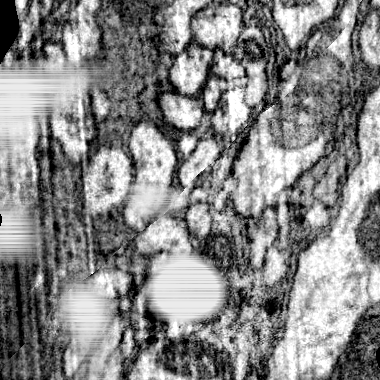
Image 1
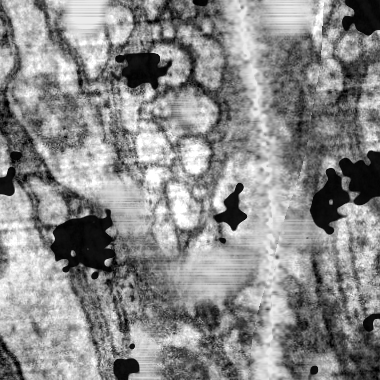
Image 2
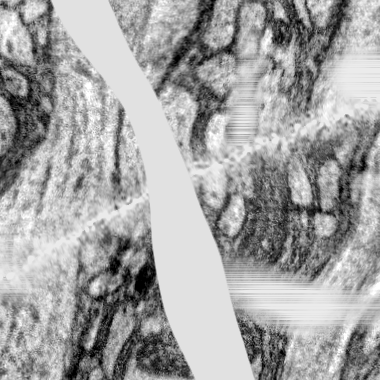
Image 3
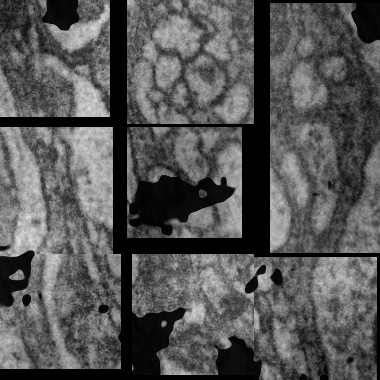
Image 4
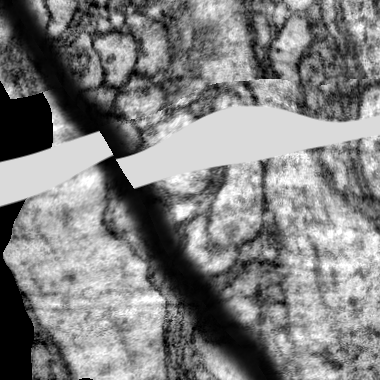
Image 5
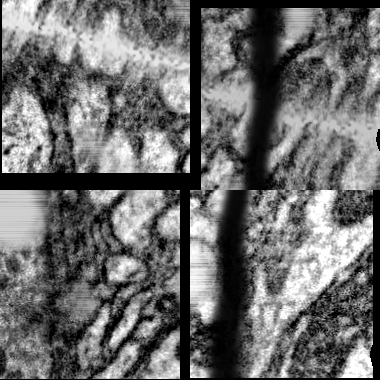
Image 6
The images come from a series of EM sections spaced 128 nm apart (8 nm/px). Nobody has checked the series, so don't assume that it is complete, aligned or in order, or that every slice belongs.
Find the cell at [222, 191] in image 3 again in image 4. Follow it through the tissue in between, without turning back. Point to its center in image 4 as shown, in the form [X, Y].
[194, 166]

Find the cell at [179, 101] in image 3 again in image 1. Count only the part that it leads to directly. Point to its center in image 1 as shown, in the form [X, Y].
[154, 159]

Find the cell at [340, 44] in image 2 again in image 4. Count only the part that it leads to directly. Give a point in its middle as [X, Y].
[335, 68]

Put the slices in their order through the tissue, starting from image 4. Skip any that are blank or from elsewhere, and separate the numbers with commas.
4, 6, 1, 2, 5, 3

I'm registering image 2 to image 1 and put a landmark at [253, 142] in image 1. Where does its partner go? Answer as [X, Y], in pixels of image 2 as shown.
[113, 157]

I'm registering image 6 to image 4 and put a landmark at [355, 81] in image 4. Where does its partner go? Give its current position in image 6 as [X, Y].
[51, 58]

